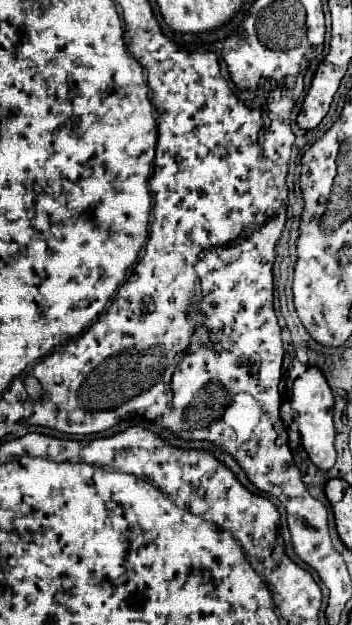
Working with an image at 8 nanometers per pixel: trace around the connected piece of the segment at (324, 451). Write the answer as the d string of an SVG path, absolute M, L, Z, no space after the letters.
M318 367L306 369L306 373L294 381L294 391L292 391L292 409L296 415L302 447L306 449L310 461L318 469L332 469L336 463L336 449L334 449L334 421L332 421L332 407L334 407L334 397L332 391L326 383L326 377Z

